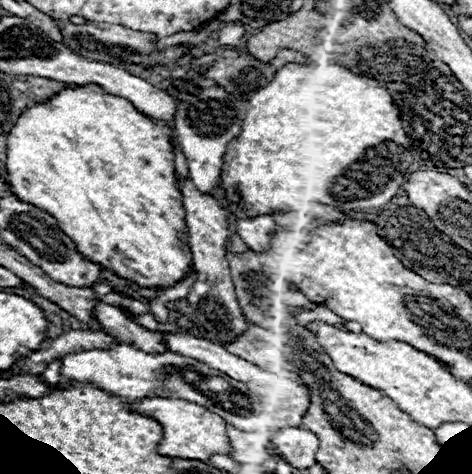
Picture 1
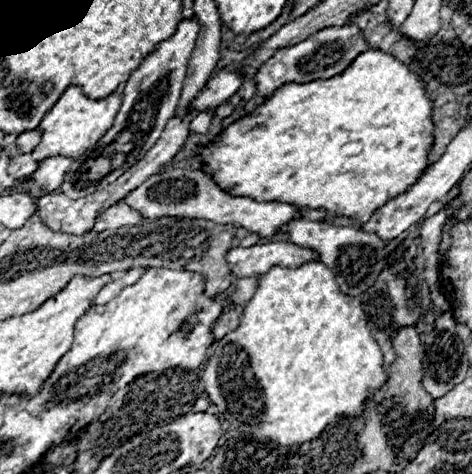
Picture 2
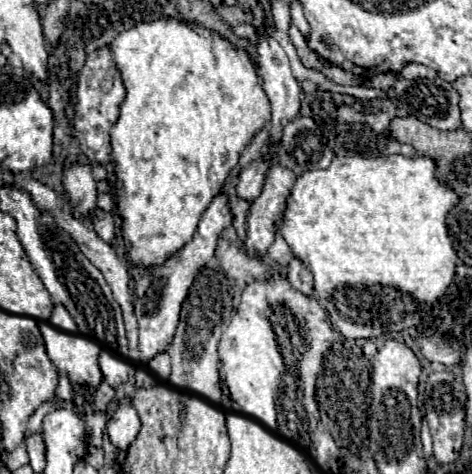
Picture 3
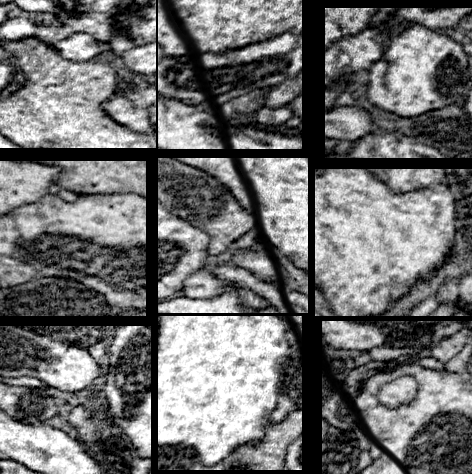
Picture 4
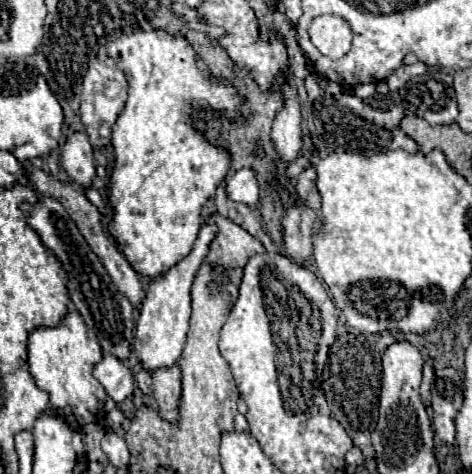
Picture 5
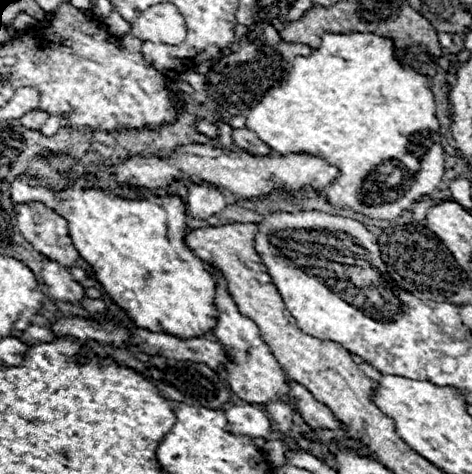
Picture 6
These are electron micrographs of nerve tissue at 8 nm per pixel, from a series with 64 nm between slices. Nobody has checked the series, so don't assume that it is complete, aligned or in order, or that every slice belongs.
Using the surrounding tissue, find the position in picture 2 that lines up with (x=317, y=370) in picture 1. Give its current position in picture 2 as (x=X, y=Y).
(x=78, y=257)

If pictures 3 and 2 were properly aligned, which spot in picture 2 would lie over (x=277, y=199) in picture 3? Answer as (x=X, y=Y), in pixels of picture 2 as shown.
(x=296, y=260)

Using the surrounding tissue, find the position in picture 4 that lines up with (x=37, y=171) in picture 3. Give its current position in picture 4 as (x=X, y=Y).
(x=363, y=87)

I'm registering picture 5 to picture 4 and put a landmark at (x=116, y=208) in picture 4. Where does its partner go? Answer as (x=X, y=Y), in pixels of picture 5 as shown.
(x=241, y=354)

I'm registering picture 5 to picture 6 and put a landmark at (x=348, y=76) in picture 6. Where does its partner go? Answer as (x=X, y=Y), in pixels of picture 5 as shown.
(x=428, y=197)

